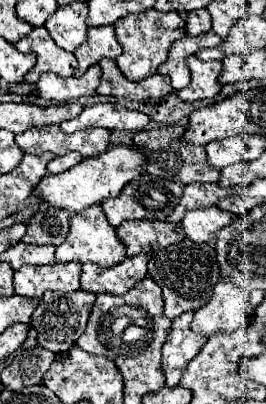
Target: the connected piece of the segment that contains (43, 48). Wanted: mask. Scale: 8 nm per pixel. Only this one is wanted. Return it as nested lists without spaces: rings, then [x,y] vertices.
[[[44,25],[34,27],[30,35],[26,35],[24,39],[20,39],[16,43],[16,47],[20,47],[22,53],[34,51],[38,55],[36,65],[24,75],[26,83],[36,83],[40,73],[44,73],[44,71],[52,71],[56,75],[68,77],[68,75],[74,75],[74,71],[78,67],[74,53],[68,53],[62,47],[58,47]]]

